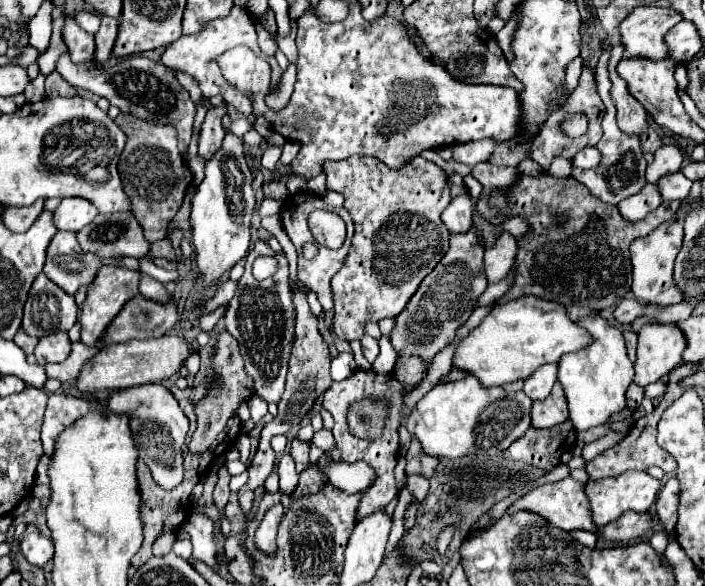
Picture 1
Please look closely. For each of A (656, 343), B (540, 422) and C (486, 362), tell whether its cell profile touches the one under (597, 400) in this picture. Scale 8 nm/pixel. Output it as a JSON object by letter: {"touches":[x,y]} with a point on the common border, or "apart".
{"A":{"touches":[633,372]},"B":{"touches":[566,398]},"C":{"touches":[584,347]}}

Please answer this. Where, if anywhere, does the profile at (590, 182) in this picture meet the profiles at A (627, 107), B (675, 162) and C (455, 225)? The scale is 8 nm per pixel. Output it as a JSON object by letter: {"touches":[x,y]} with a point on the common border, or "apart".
{"A":{"touches":[614,102]},"B":{"touches":[645,173]},"C":"apart"}

